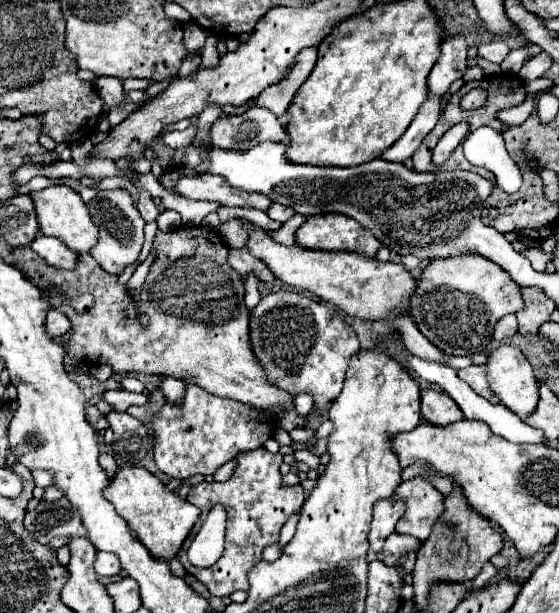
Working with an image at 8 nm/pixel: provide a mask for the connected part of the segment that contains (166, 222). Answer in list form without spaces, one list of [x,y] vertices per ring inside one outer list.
[[[168,209],[168,211],[164,211],[164,213],[158,215],[156,223],[158,223],[160,231],[174,231],[176,227],[180,227],[180,213]]]

